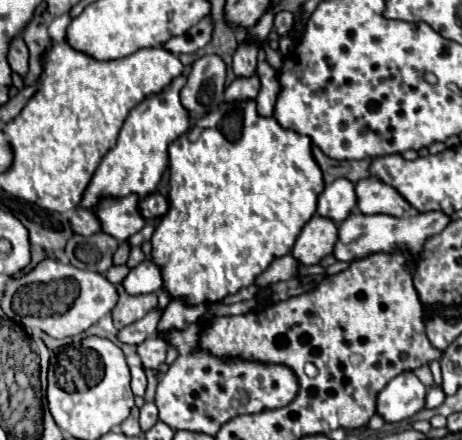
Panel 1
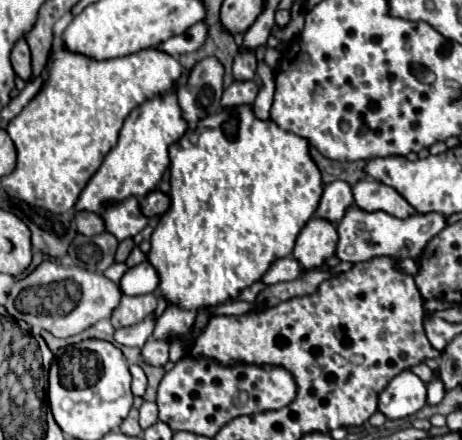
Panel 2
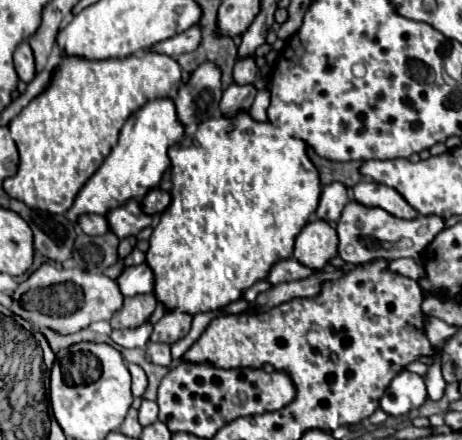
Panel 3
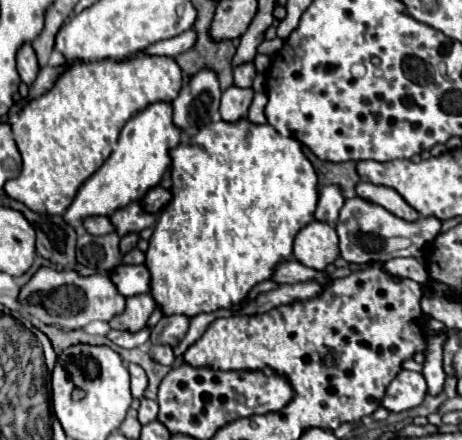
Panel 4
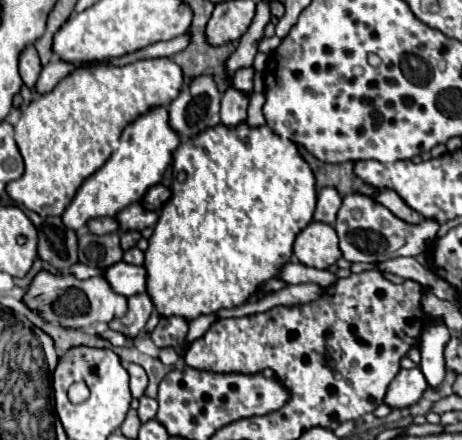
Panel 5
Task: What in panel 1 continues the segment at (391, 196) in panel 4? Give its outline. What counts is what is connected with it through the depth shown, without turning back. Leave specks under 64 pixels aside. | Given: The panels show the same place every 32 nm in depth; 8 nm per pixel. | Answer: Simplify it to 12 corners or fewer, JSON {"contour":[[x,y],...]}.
{"contour":[[376,178],[356,182],[362,214],[398,218],[410,204]]}

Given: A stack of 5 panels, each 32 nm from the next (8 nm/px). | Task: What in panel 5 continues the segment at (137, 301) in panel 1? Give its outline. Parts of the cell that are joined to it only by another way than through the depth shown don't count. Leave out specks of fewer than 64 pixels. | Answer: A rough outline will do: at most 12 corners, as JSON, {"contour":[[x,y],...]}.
{"contour":[[150,296],[128,298],[128,312],[108,326],[136,336],[144,330],[154,304]]}

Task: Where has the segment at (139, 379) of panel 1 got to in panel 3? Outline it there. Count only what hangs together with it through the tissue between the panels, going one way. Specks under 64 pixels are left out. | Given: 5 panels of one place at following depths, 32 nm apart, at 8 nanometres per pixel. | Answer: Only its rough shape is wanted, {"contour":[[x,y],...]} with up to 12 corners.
{"contour":[[128,364],[132,374],[132,394],[142,396],[146,374],[138,364]]}

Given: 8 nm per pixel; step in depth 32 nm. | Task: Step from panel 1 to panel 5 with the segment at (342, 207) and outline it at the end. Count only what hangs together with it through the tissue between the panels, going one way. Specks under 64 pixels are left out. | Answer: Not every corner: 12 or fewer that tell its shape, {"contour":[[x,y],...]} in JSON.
{"contour":[[336,188],[318,192],[314,220],[334,224],[340,206]]}

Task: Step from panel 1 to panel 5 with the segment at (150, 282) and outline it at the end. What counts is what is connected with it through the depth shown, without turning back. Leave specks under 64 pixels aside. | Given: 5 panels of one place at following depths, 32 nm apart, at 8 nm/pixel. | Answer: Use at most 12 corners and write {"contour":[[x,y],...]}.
{"contour":[[114,264],[104,272],[122,296],[146,292],[146,268]]}

